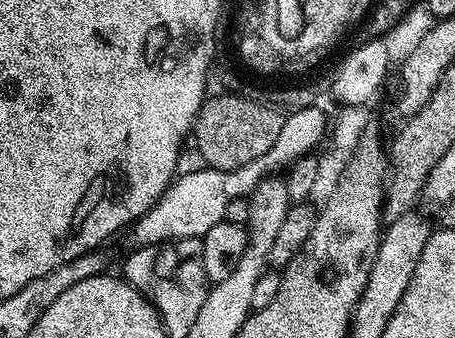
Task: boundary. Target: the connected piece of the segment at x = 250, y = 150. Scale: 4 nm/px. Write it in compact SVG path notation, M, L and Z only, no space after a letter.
M211 101L206 108L199 108L199 113L195 117L193 145L204 156L207 167L233 171L245 163L253 163L253 159L265 155L265 151L269 151L269 147L277 143L277 135L281 135L283 119L284 114L267 105L259 108L245 101Z

